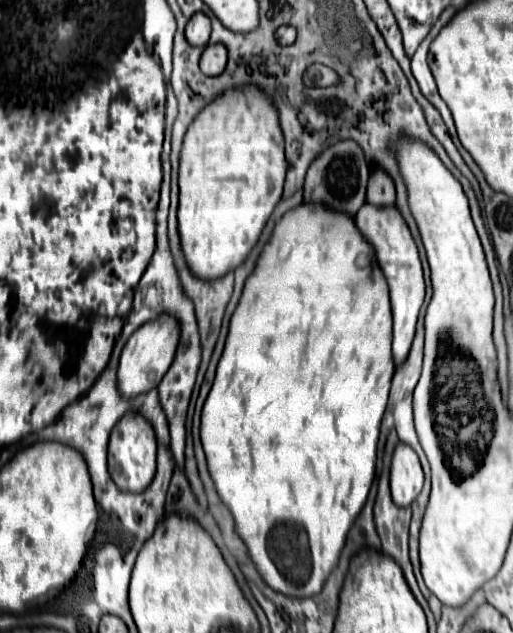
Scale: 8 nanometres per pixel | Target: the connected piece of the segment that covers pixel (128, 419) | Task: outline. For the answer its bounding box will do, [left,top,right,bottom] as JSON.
[109,411,157,491]

